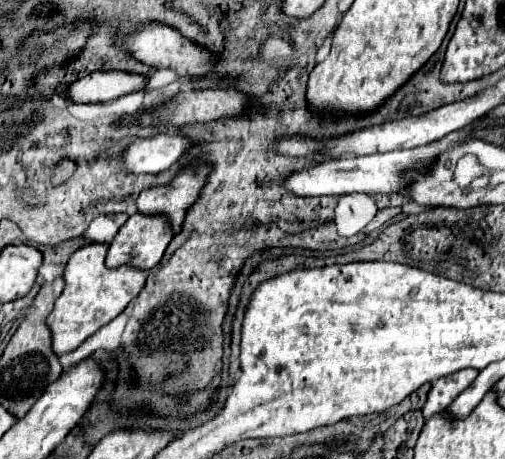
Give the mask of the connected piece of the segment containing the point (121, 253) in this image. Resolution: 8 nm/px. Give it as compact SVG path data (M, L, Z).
M135 213L131 215L125 225L119 229L119 233L115 235L113 243L109 245L109 253L105 259L105 265L109 269L115 267L135 267L135 269L151 269L155 267L155 263L159 263L159 259L163 257L163 251L167 249L169 241L173 239L173 231L171 227L167 227L167 219L159 217L159 215L143 215L143 213Z

